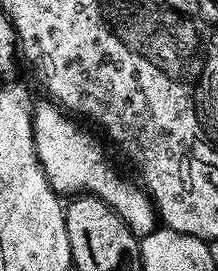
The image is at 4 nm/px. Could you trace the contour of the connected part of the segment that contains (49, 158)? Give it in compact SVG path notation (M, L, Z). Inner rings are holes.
M42 98L39 104L37 101L33 105L33 110L36 154L54 191L59 194L70 192L69 194L85 194L100 198L129 226L135 236L141 238L153 232L159 223L154 201L137 183L129 184L110 165L101 142L92 133L85 132L81 128L83 125L77 119L71 118L49 99Z

